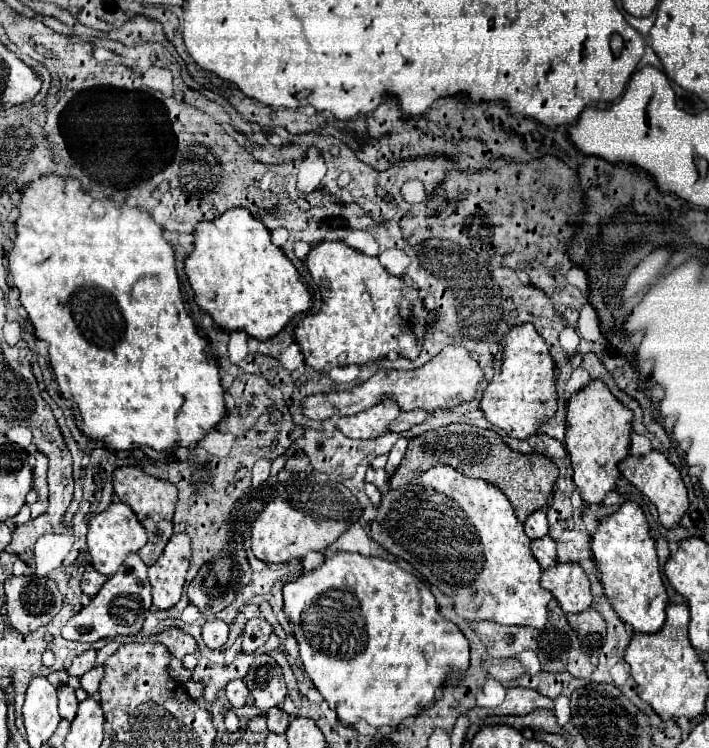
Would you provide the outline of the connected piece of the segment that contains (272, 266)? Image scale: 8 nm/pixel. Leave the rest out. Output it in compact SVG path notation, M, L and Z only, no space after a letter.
M231 208L213 222L203 222L195 230L195 248L185 260L185 272L195 292L195 302L211 314L217 326L227 332L243 330L257 340L277 336L295 314L311 308L311 294L303 286L297 268L281 248L271 242L271 232L251 216L247 208Z

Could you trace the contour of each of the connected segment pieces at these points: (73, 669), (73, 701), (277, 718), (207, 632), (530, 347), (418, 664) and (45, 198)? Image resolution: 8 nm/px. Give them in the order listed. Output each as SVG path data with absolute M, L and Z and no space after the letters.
M87 650L87 652L83 652L81 656L77 656L77 658L73 660L73 664L67 668L67 672L69 672L71 676L83 676L85 672L89 672L89 670L93 668L95 658L97 658L97 652L95 652L95 650Z
M63 684L57 688L57 694L59 694L59 712L61 712L61 718L67 718L67 720L73 720L75 718L75 712L77 712L77 698L75 698L75 688Z
M271 708L267 714L267 726L269 726L269 732L285 732L287 730L287 724L289 724L289 716L281 710L281 708Z
M215 616L207 618L207 622L203 626L203 640L205 640L205 644L209 648L223 648L227 638L229 638L229 626L223 620L215 618Z
M523 324L523 326L515 326L511 328L511 332L501 340L503 346L503 364L499 374L493 376L493 380L489 382L489 386L483 392L481 398L481 410L485 414L485 418L507 432L507 436L511 438L519 438L525 440L533 434L541 432L541 426L547 424L555 412L557 412L557 376L555 376L555 362L549 354L549 348L545 344L545 340L535 332L533 324Z
M335 552L333 558L325 558L323 566L315 572L305 572L297 580L289 582L283 586L283 600L285 600L285 612L289 620L293 620L293 634L299 644L299 654L303 662L303 670L311 676L315 688L321 692L323 700L329 704L331 710L337 712L339 720L347 726L359 724L359 720L365 720L371 728L375 730L387 730L387 728L397 728L397 724L407 718L407 716L417 716L421 708L429 706L433 702L433 694L437 688L441 688L451 676L463 676L469 668L469 640L465 634L445 616L441 616L441 610L435 602L435 596L431 590L413 574L401 570L395 562L383 560L383 558L373 558L373 556L361 556L361 554L351 554L351 552Z
M47 174L31 182L23 190L23 200L19 204L19 210L21 210L21 216L17 220L17 238L13 242L13 252L7 258L9 270L13 276L13 284L19 288L19 294L21 294L19 300L27 310L29 320L35 326L35 336L49 344L49 362L55 370L59 390L63 398L67 398L71 406L79 410L81 432L93 440L103 442L113 450L133 450L137 446L149 446L157 452L167 452L177 446L183 446L183 448L195 446L209 430L217 428L219 422L227 416L225 388L221 386L219 366L211 354L209 342L197 334L197 326L185 310L179 276L175 270L173 248L163 238L163 230L159 224L155 224L151 214L139 208L129 208L127 204L93 200L87 192L81 190L81 184L75 178L61 178L55 174Z

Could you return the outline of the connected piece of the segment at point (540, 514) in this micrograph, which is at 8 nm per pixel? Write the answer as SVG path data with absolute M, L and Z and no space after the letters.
M537 510L527 516L525 534L529 538L541 538L547 534L547 530L549 530L549 526L547 526L547 518L545 518L545 510Z

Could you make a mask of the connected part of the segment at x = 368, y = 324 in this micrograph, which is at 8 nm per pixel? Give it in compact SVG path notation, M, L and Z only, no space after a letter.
M337 240L337 242L317 244L307 254L305 264L313 280L319 284L321 298L323 298L321 310L313 316L303 318L295 328L295 340L301 346L307 366L313 366L317 372L327 374L333 366L345 366L345 364L361 366L369 360L385 358L391 350L395 350L401 358L407 360L415 360L419 356L425 338L425 328L429 328L437 320L437 314L425 308L415 288L411 288L403 278L389 274L381 266L377 256L367 256L359 250L353 250L345 242Z

